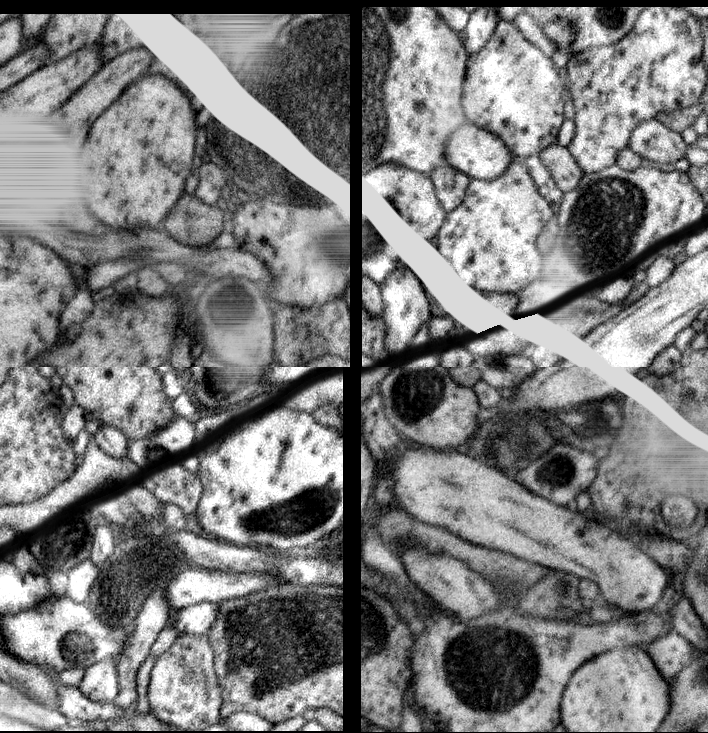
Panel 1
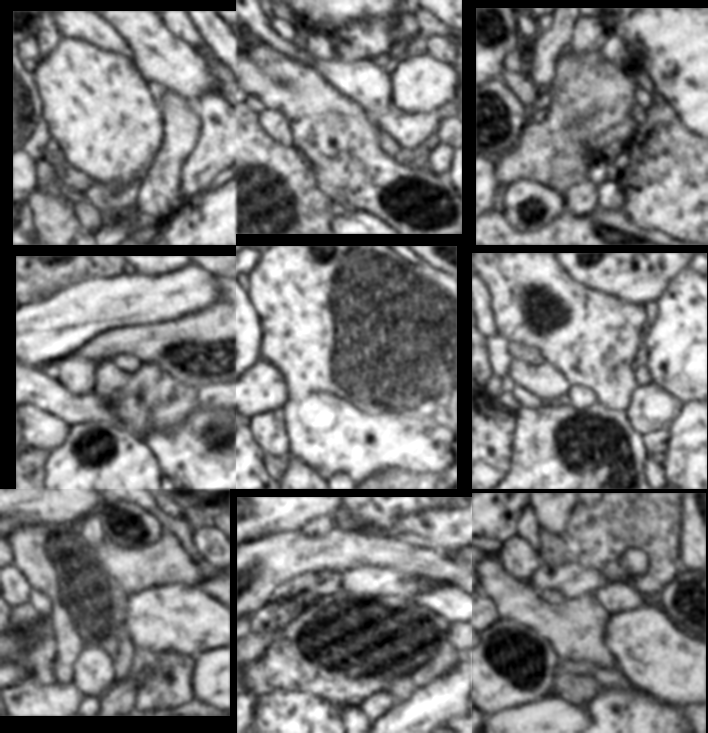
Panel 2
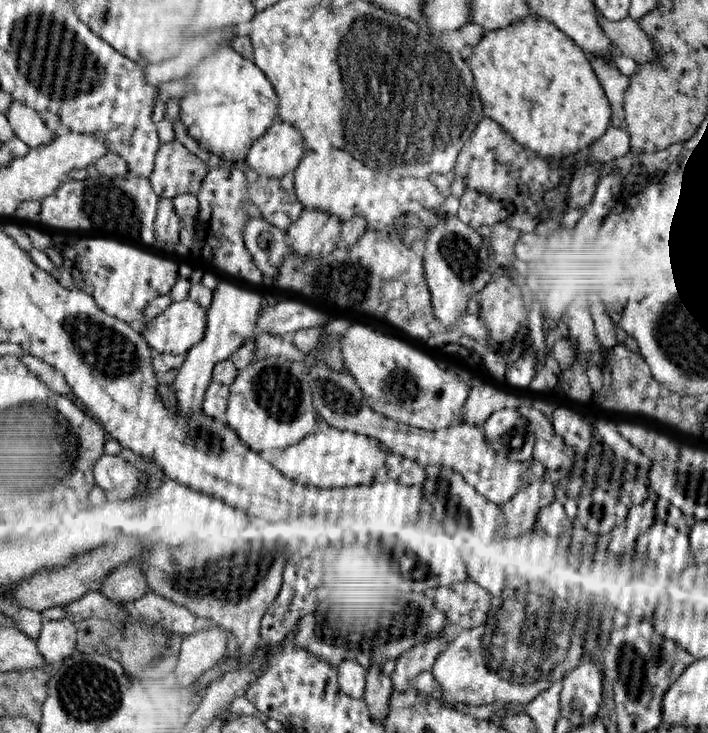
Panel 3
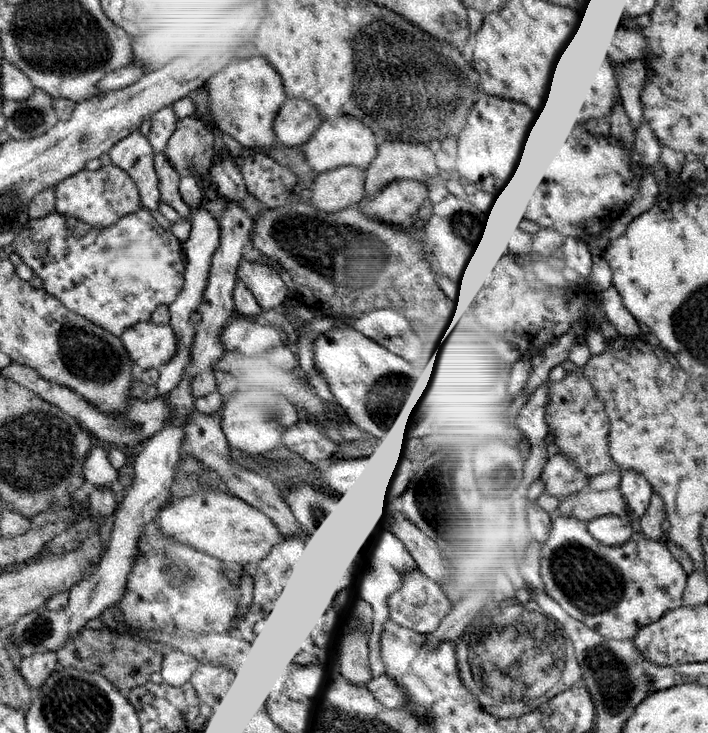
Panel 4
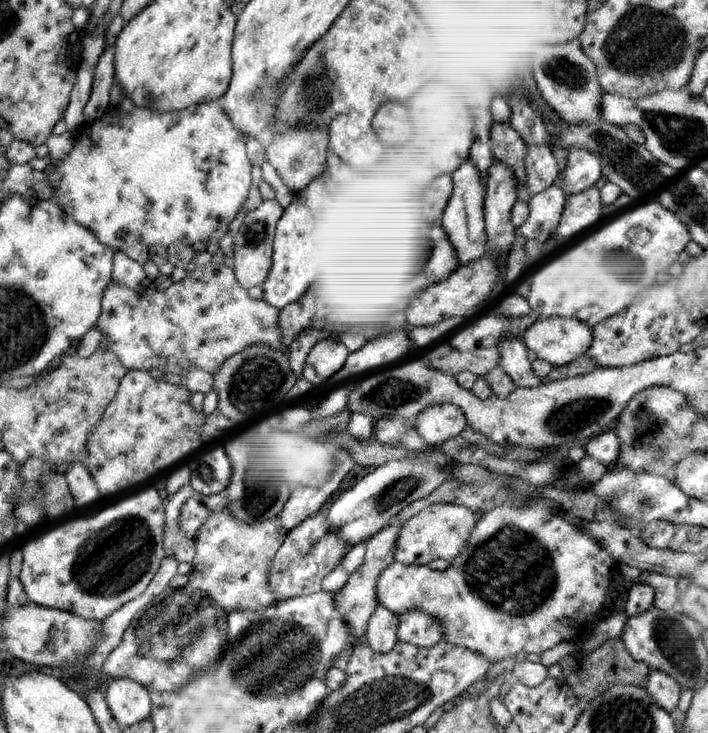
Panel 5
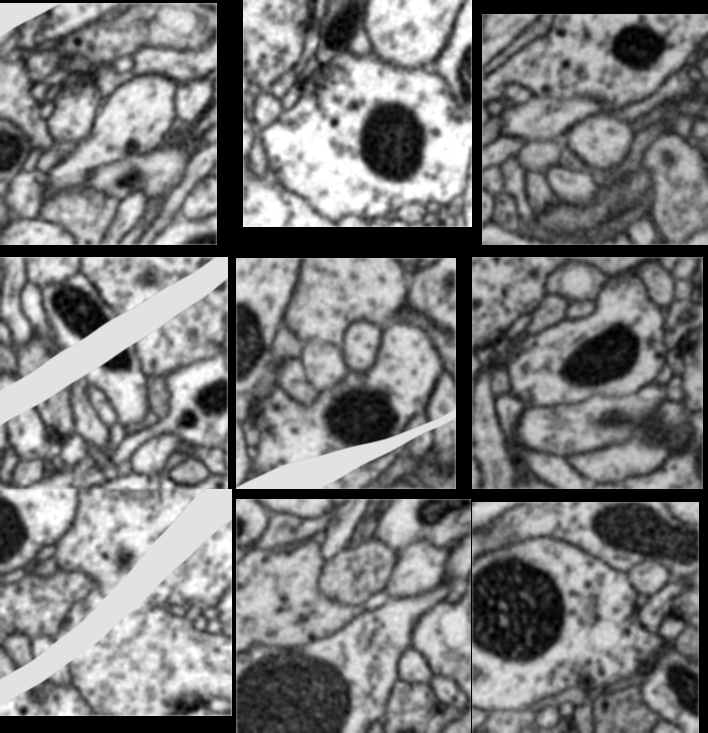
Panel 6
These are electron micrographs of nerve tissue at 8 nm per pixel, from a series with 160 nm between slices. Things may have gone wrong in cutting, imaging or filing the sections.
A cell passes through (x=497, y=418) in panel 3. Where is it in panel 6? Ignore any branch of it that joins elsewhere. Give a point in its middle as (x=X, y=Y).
(x=247, y=519)

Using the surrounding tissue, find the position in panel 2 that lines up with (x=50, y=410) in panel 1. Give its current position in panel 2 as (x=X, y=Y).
(x=652, y=151)

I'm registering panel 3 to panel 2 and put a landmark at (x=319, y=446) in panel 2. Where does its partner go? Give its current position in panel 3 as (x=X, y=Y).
(x=320, y=214)

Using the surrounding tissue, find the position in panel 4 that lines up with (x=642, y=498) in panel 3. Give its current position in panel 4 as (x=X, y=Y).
(x=648, y=524)

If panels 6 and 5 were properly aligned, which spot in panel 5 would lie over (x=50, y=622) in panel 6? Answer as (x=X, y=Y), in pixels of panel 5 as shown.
(x=69, y=420)

